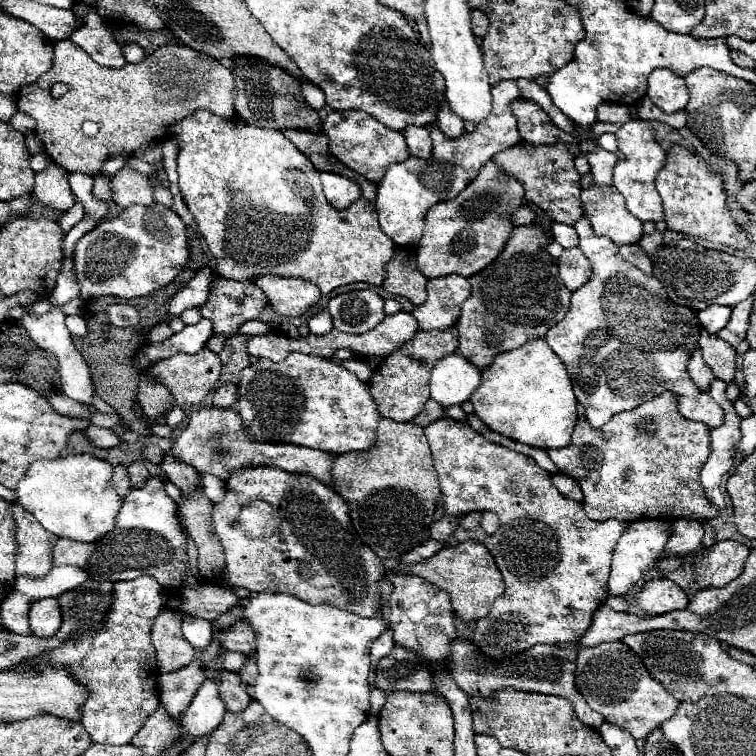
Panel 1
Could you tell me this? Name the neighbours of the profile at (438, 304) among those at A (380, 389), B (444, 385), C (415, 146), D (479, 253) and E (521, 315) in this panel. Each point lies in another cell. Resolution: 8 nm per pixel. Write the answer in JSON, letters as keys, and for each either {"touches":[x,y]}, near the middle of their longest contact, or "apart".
{"A":{"touches":[436,329]},"B":"apart","C":"apart","D":{"touches":[450,274]},"E":{"touches":[464,301]}}

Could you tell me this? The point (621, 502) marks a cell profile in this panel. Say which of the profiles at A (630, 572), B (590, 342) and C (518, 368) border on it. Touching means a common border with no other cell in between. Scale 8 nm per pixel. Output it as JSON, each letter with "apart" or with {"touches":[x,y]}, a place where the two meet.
{"A":{"touches":[651,519]},"B":{"touches":[682,417]},"C":{"touches":[570,440]}}

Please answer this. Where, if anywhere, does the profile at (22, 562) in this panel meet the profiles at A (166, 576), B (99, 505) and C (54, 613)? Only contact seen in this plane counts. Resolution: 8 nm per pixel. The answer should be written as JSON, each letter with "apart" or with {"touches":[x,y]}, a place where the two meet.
{"A":{"touches":[52,550]},"B":{"touches":[36,519]},"C":"apart"}

